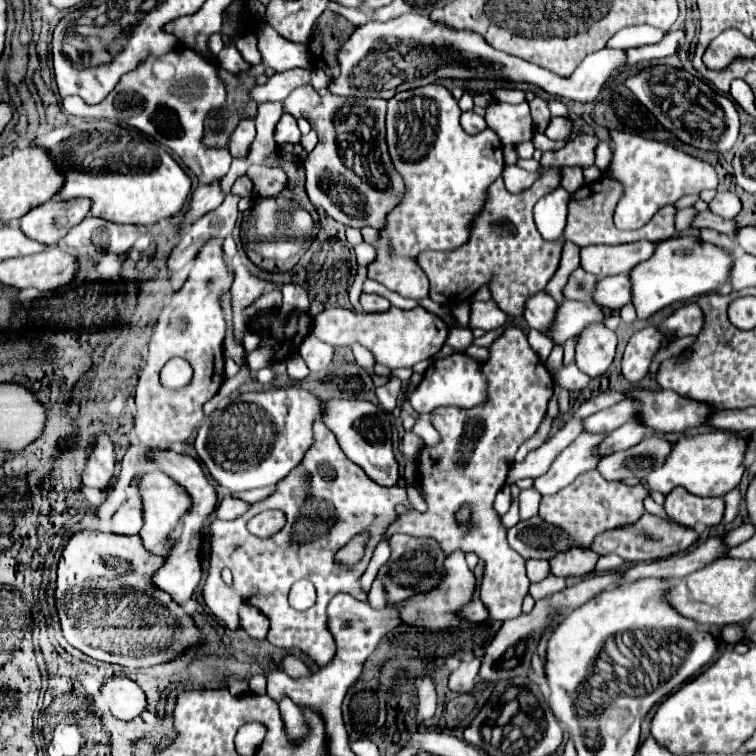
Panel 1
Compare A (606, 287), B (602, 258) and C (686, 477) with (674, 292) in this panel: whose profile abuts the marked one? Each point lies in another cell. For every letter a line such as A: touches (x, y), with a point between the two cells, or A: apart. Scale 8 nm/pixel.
A: touches (630, 288)
B: touches (644, 260)
C: apart

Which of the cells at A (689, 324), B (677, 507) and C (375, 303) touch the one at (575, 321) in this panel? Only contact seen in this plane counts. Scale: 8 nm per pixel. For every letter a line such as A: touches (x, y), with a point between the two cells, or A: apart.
A: apart
B: apart
C: apart

